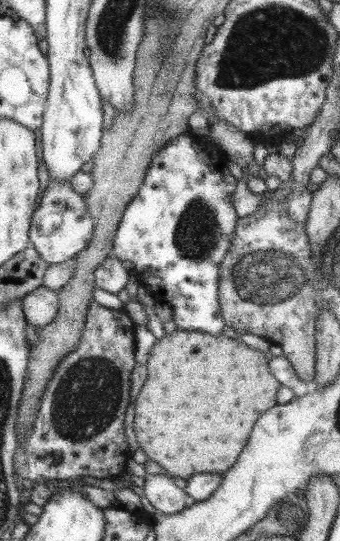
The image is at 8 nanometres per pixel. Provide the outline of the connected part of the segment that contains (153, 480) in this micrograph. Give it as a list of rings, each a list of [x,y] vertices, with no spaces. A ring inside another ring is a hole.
[[[164,473],[145,474],[142,490],[153,508],[165,515],[180,512],[192,503],[184,490],[174,485],[171,477]]]

